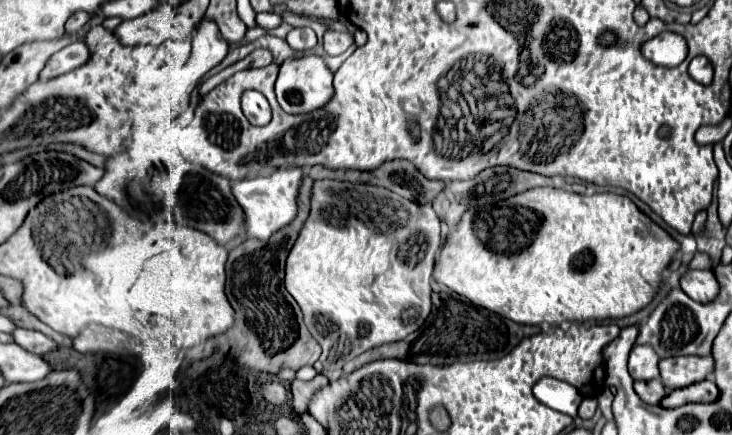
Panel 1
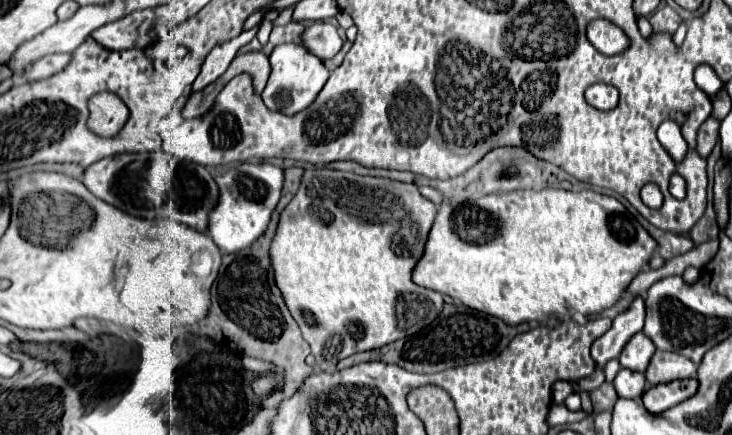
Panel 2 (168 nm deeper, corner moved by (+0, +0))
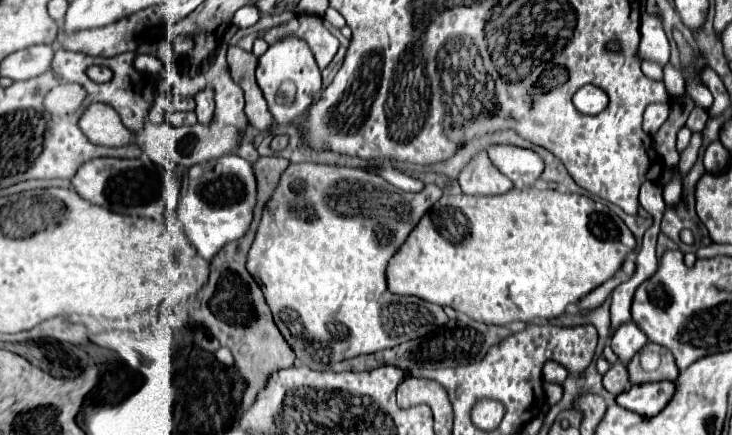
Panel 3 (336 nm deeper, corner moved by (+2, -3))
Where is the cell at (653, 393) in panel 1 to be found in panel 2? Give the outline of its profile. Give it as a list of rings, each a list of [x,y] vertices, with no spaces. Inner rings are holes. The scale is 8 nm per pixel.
[[[620,370],[616,380],[614,380],[614,388],[616,388],[618,396],[622,396],[622,398],[640,400],[642,394],[648,390],[648,384],[646,384],[644,374],[630,372],[630,370]]]

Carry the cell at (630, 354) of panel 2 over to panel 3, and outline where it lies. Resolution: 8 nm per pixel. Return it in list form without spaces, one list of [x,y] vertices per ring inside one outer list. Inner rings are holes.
[[[622,323],[610,337],[610,347],[618,355],[618,359],[626,365],[644,345],[646,345],[646,335],[640,331],[636,323]]]

